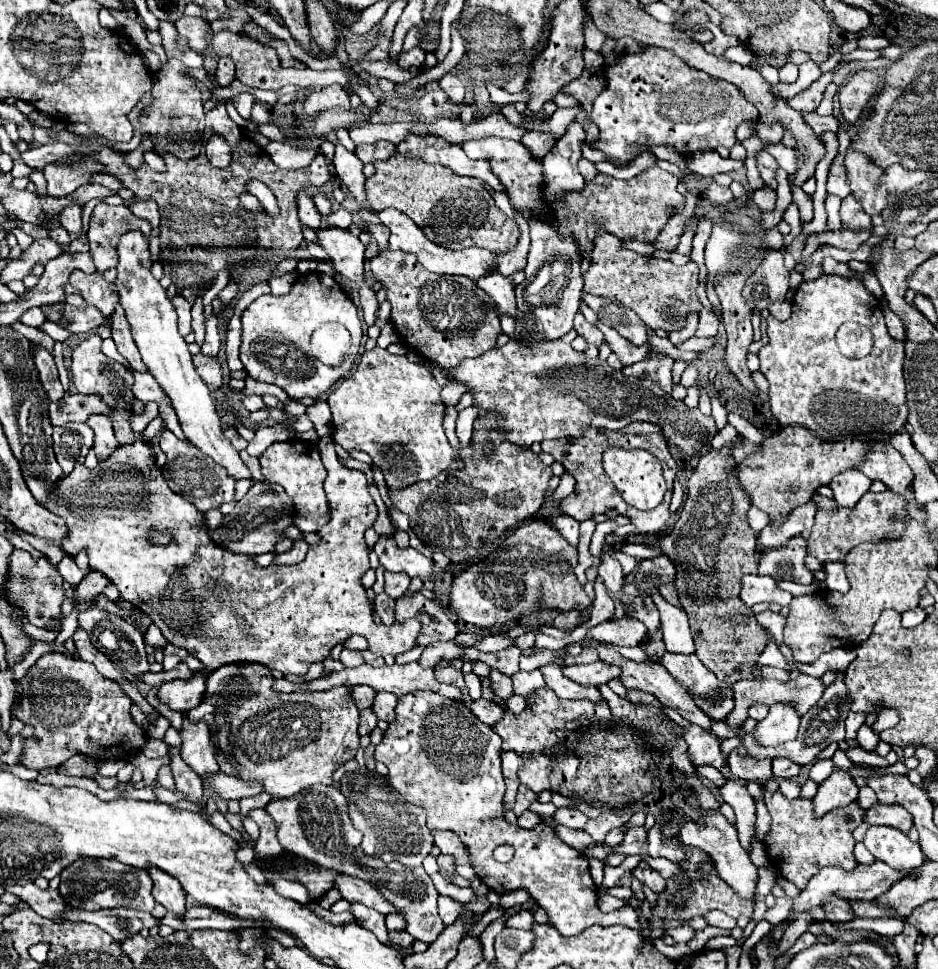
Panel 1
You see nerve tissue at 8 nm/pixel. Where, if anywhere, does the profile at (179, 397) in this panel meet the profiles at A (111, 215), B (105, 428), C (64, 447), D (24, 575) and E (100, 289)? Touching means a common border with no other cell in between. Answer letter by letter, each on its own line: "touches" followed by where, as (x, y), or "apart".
A: touches (119, 239)
B: apart
C: apart
D: apart
E: touches (117, 292)

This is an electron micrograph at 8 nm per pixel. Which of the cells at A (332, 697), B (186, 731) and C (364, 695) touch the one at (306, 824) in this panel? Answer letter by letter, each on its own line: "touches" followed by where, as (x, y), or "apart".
A: touches (301, 789)
B: apart
C: apart

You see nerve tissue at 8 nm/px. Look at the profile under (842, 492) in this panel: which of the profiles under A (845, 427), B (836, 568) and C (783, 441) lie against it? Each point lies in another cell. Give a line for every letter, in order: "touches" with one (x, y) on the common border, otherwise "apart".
A: apart
B: apart
C: touches (840, 472)

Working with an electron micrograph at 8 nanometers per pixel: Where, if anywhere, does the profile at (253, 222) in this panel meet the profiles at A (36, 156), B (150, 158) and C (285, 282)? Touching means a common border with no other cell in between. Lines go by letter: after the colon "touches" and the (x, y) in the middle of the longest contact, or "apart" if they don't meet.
A: touches (53, 143)
B: touches (154, 169)
C: apart

